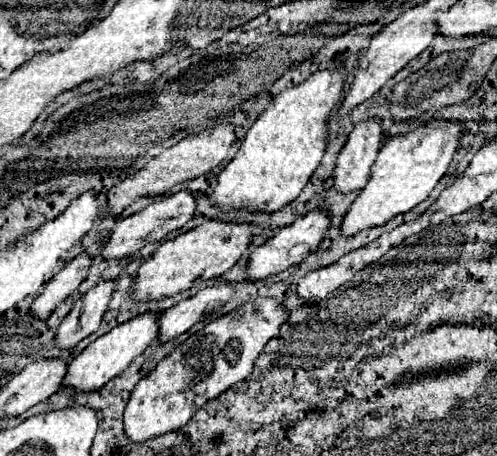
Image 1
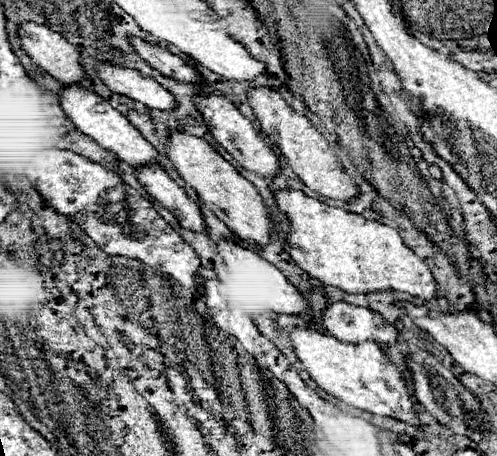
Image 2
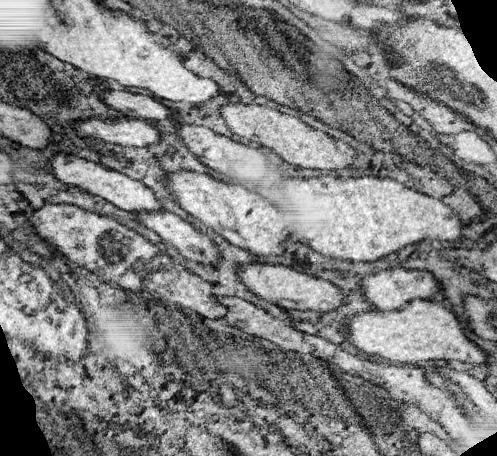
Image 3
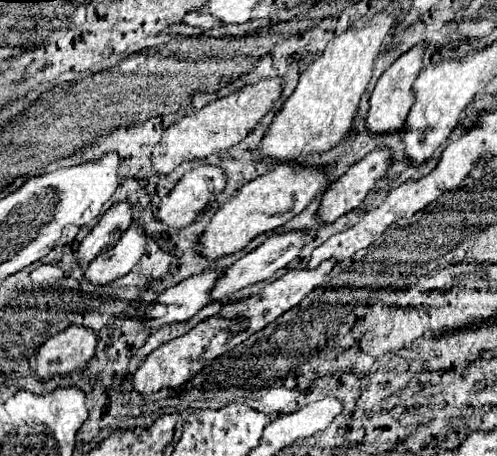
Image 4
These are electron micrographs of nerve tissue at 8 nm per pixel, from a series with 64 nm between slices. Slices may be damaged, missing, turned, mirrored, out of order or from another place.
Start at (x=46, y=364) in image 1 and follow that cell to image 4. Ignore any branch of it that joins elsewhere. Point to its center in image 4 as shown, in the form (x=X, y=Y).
(x=74, y=348)

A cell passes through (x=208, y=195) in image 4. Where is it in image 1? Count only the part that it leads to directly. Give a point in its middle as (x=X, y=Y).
(x=152, y=224)

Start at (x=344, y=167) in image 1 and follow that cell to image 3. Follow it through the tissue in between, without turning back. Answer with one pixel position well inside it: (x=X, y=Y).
(x=390, y=290)

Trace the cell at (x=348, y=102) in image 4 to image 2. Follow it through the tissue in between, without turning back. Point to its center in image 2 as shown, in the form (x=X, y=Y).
(x=343, y=250)

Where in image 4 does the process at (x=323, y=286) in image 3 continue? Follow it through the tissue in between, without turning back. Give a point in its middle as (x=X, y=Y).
(x=345, y=195)

